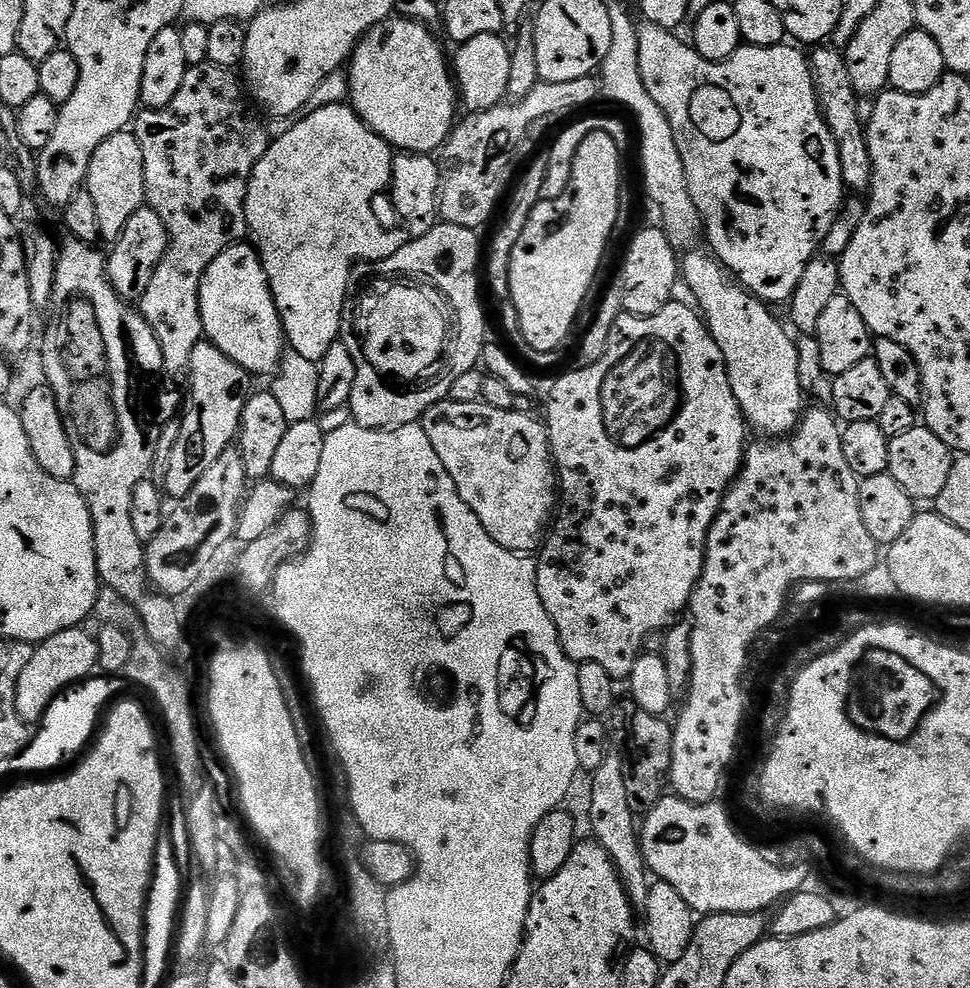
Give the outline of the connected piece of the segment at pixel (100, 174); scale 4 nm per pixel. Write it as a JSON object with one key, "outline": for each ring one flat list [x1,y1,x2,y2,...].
{"outline":[[125,130,106,138,106,142,102,142,98,150,94,150,94,158,90,158,86,191,90,198,94,198,94,207,98,209,101,241,115,242,122,234,122,230,126,230,126,222,130,222,134,210,145,207,146,204,142,146,138,146,131,131]]}

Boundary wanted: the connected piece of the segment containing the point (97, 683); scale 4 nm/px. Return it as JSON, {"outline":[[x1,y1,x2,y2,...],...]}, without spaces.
{"outline":[[96,679,81,680,79,684,73,684,71,688,66,688,56,695,54,702,50,702,43,720,35,729,34,735,29,739,28,745,16,757,14,768,20,772,48,772,51,768,66,763,71,756,79,757,89,747,90,741,97,735,102,713,117,699,115,696,120,692,119,679]]}

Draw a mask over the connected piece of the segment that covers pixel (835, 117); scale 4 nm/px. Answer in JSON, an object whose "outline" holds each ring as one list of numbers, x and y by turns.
{"outline":[[835,46,813,47,810,52,810,63,812,81,816,84,816,96,820,99,820,113,824,115,824,122,838,146,838,162,842,162,844,187,852,194,867,193,872,186,872,163,866,124,862,116,860,120,860,112,856,109,858,94,850,82,843,51]]}

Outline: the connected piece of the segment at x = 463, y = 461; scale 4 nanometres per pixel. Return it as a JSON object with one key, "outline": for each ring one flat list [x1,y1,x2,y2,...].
{"outline":[[451,398,430,406,422,417,426,438,430,438,430,446,434,446,438,458,442,458,450,478,454,478,462,502,474,510,478,522,482,522,486,534,490,534,494,542,521,554,535,553,541,547,542,537,558,504,558,477,548,446,548,429,532,418,527,412,495,409,483,402,463,404]]}

